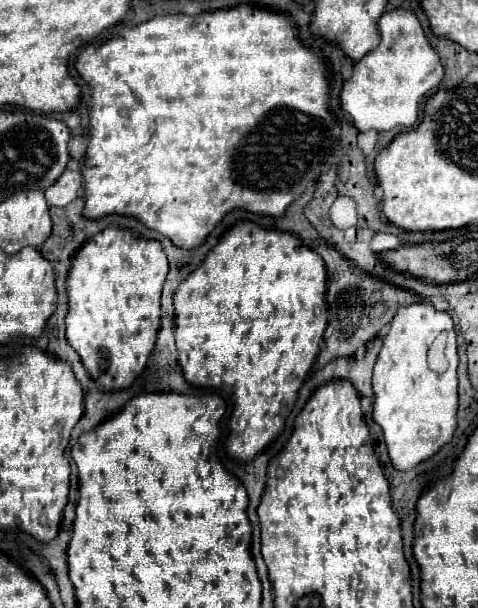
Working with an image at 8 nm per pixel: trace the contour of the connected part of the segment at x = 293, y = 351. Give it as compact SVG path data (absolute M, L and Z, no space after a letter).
M240 222L228 230L184 284L176 288L176 348L182 374L198 388L218 388L232 400L226 454L242 464L254 460L282 430L298 390L320 352L326 330L326 268L322 258L290 232Z

